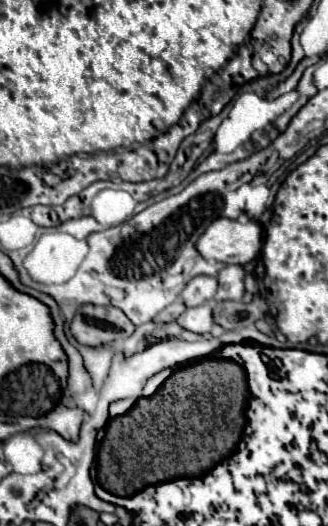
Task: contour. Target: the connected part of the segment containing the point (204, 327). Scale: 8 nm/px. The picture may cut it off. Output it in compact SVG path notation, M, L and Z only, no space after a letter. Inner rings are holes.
M203 303L199 307L189 307L177 321L179 325L183 325L189 331L195 333L209 333L213 327L213 319L211 319L211 303Z

